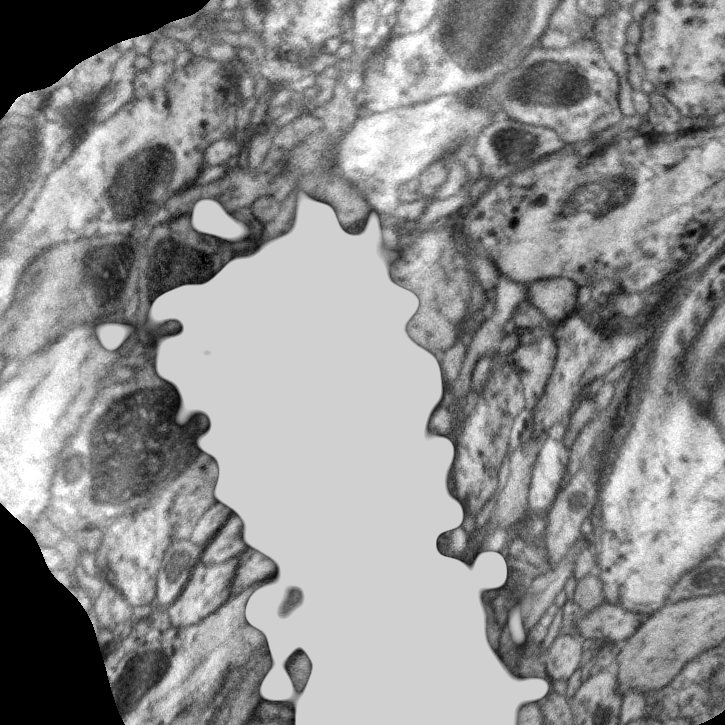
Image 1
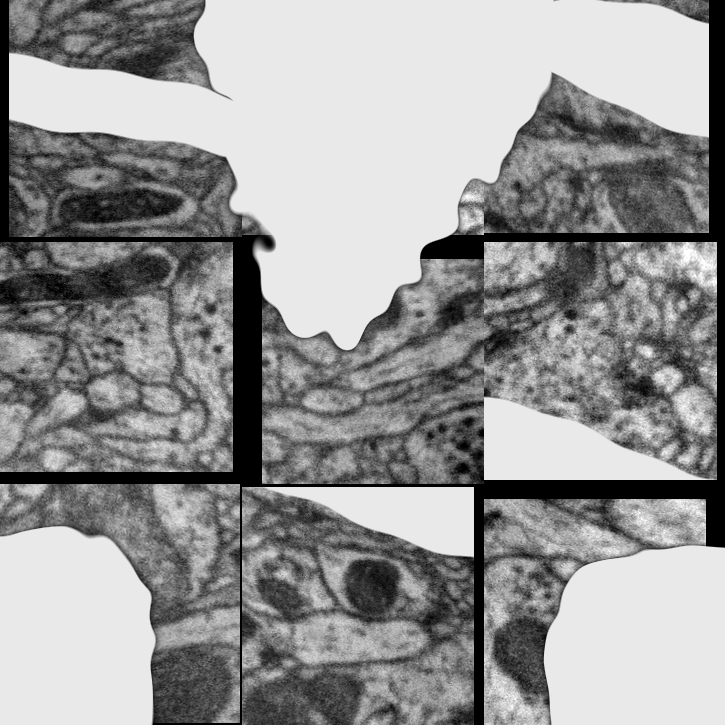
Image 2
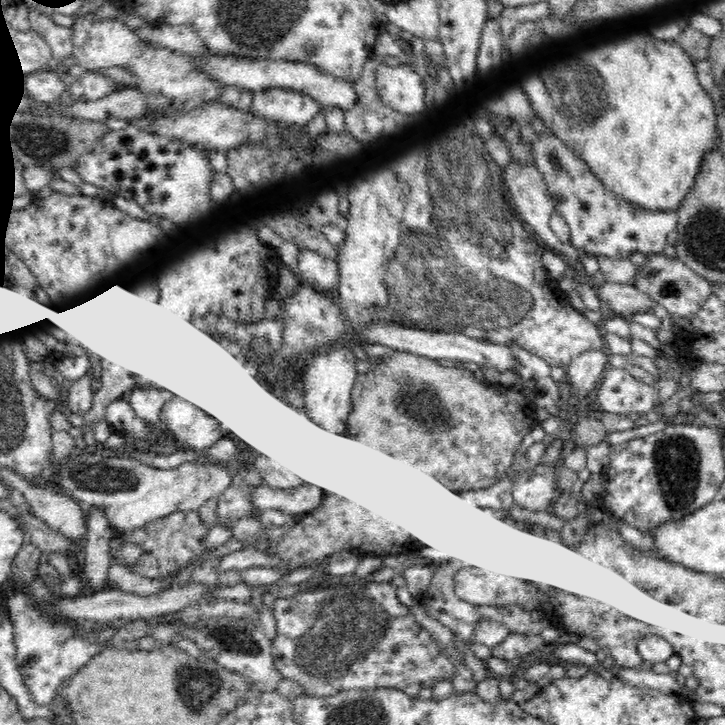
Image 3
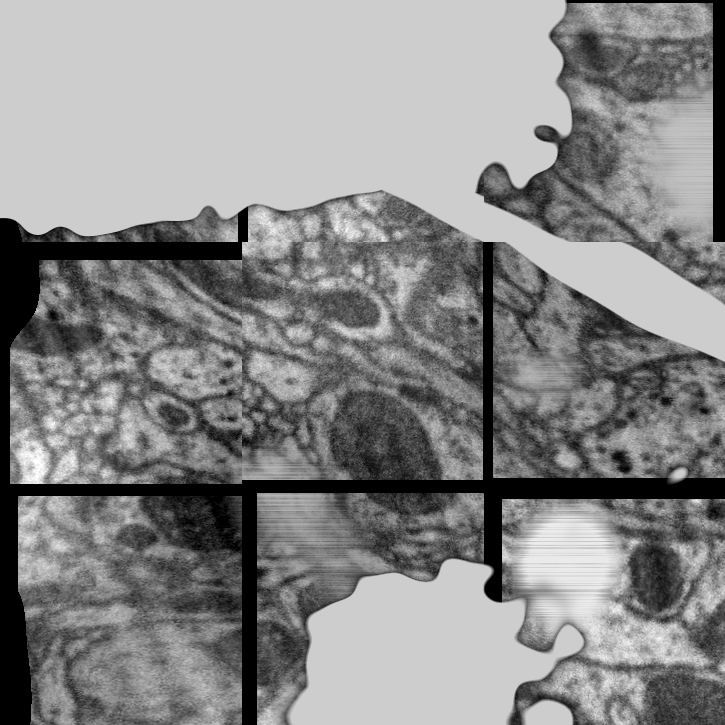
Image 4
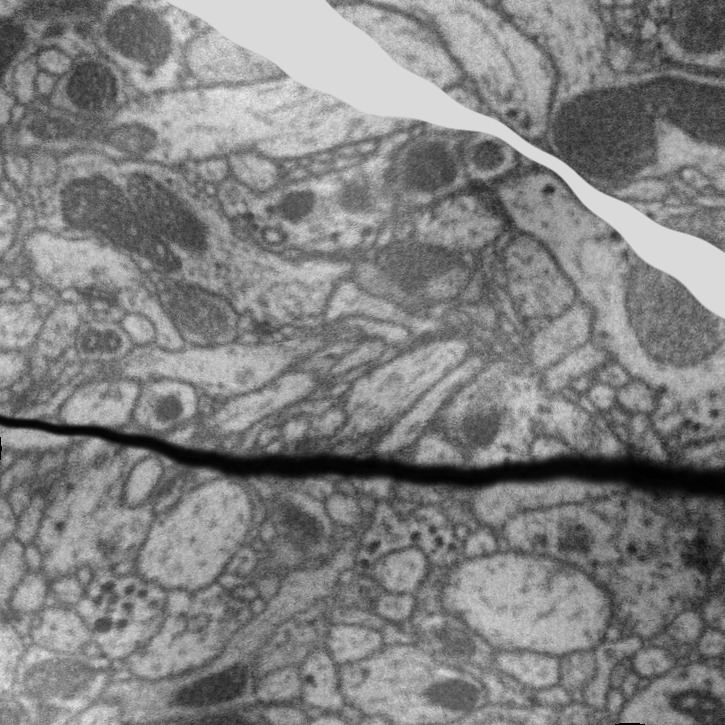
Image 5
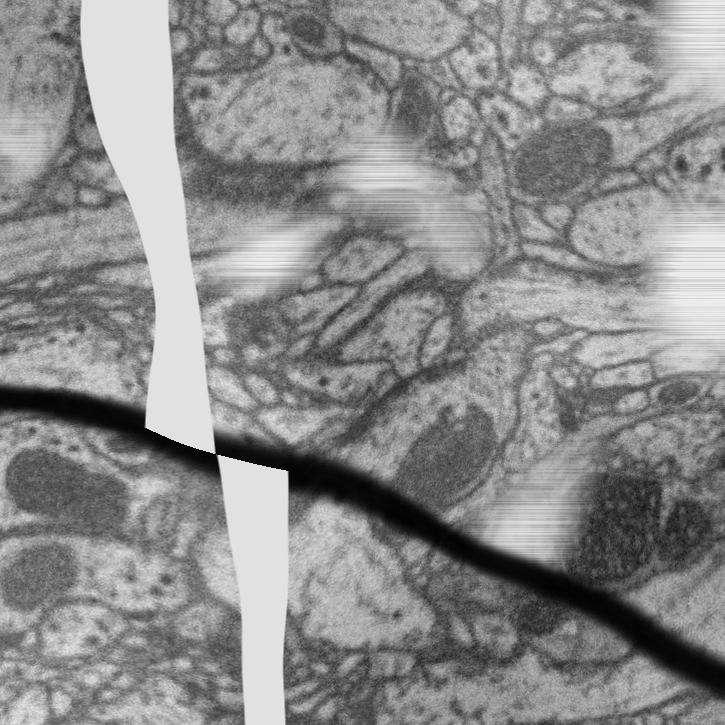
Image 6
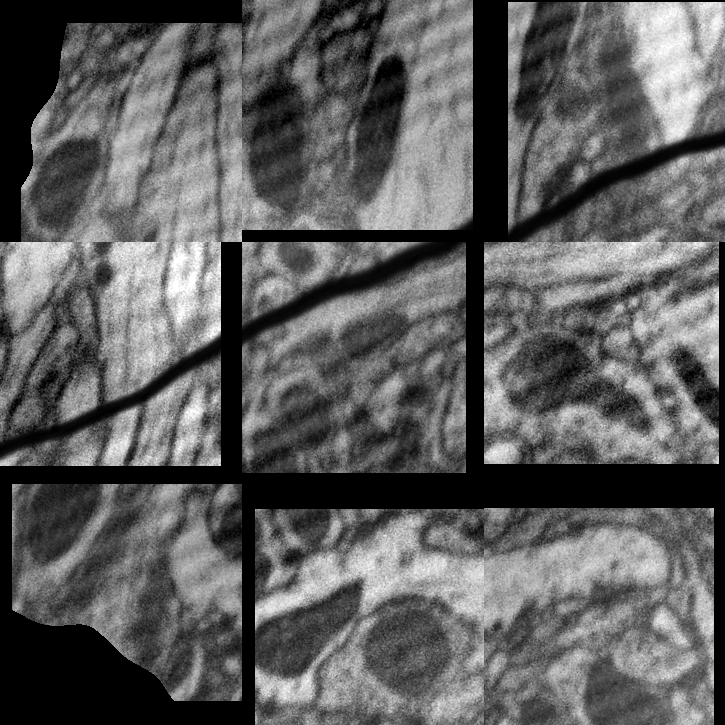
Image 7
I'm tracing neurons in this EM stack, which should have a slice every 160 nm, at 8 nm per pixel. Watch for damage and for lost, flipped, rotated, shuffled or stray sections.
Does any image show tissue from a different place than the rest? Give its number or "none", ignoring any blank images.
7

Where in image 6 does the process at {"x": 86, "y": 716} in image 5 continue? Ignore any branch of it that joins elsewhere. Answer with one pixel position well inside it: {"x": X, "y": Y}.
{"x": 554, "y": 167}

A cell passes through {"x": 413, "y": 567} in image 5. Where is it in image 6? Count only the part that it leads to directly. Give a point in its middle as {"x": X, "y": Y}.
{"x": 459, "y": 118}

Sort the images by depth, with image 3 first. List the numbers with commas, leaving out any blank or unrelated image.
3, 2, 4, 1, 6, 5

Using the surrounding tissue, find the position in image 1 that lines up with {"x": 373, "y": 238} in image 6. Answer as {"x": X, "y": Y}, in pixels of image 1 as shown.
{"x": 538, "y": 510}

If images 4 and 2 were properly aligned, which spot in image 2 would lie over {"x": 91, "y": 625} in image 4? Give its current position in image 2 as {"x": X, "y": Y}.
{"x": 203, "y": 232}

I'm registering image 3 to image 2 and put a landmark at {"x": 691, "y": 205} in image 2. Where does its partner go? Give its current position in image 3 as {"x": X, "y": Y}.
{"x": 289, "y": 618}

